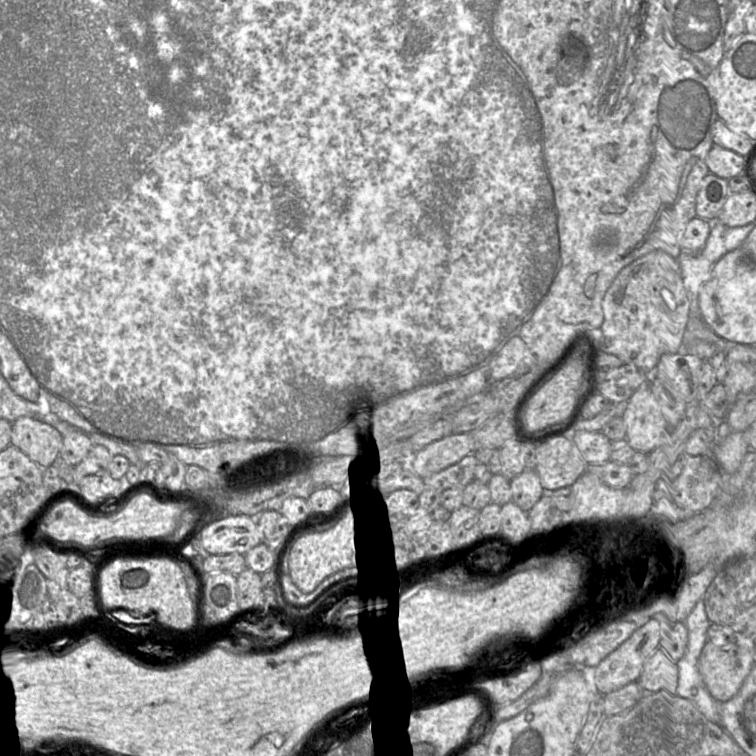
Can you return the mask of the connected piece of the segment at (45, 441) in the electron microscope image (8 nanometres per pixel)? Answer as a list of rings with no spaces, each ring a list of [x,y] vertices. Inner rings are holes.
[[[29,417],[19,418],[12,423],[11,445],[41,468],[54,464],[62,444],[63,435],[47,423]]]

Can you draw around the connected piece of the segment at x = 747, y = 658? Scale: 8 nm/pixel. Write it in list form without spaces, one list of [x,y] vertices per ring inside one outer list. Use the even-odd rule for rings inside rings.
[[[707,641],[699,656],[698,668],[708,692],[718,703],[728,701],[738,693],[754,666],[754,653],[755,650],[739,647],[734,642],[718,647]]]

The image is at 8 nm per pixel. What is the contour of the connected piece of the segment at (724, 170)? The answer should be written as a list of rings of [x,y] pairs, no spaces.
[[[714,144],[707,155],[706,165],[710,173],[726,180],[741,174],[745,176],[747,155],[743,157]]]

